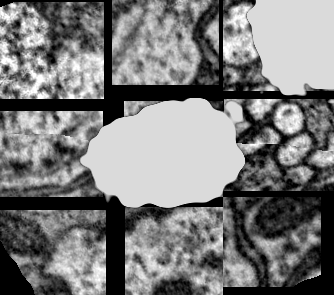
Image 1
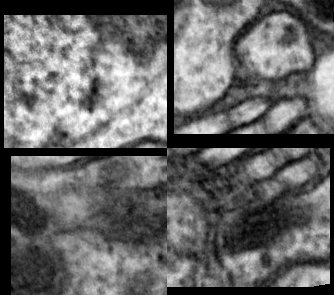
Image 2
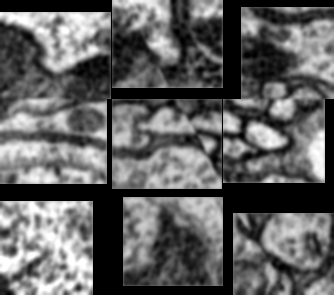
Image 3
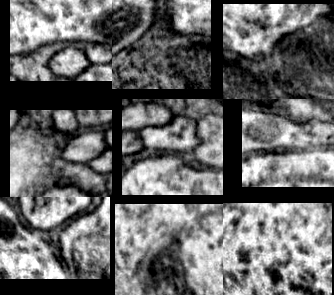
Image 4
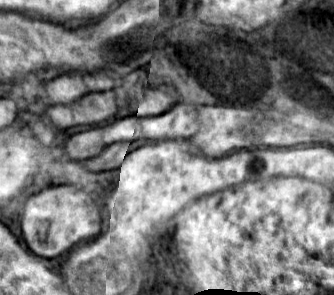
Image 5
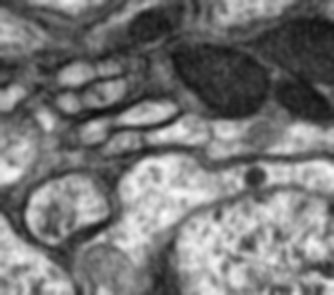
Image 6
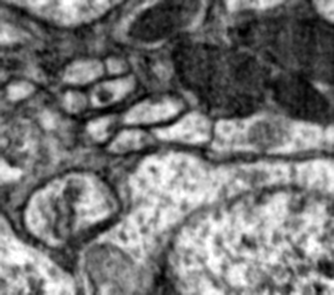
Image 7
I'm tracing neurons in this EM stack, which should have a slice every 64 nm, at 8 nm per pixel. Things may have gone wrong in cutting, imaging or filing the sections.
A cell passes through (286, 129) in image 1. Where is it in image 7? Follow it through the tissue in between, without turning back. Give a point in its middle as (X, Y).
(75, 100)

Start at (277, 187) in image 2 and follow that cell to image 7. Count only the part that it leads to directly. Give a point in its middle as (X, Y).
(115, 66)

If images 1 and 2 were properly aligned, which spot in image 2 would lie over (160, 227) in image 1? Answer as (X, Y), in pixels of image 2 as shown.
(132, 217)

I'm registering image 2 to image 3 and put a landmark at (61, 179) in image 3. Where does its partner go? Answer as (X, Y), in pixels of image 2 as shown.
(66, 128)

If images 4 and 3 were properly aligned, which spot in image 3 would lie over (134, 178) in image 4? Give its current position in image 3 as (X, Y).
(201, 162)

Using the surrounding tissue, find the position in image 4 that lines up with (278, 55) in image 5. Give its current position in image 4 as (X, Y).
(276, 69)

